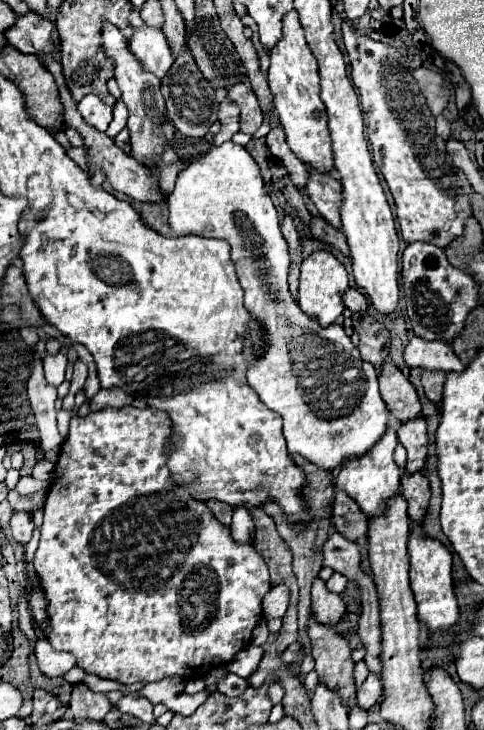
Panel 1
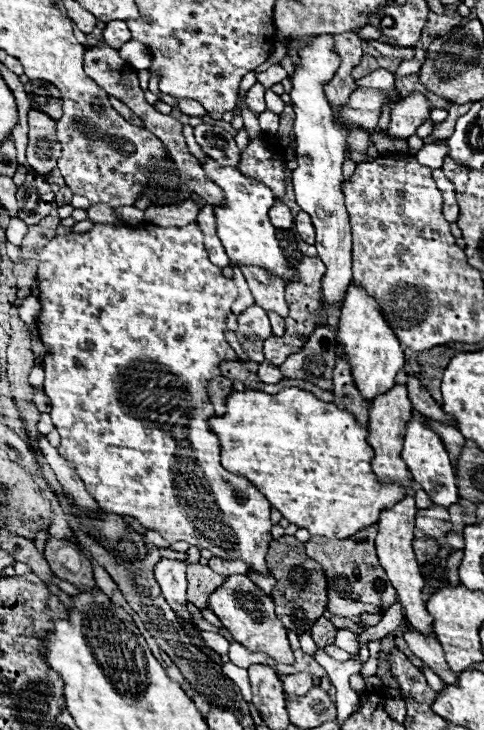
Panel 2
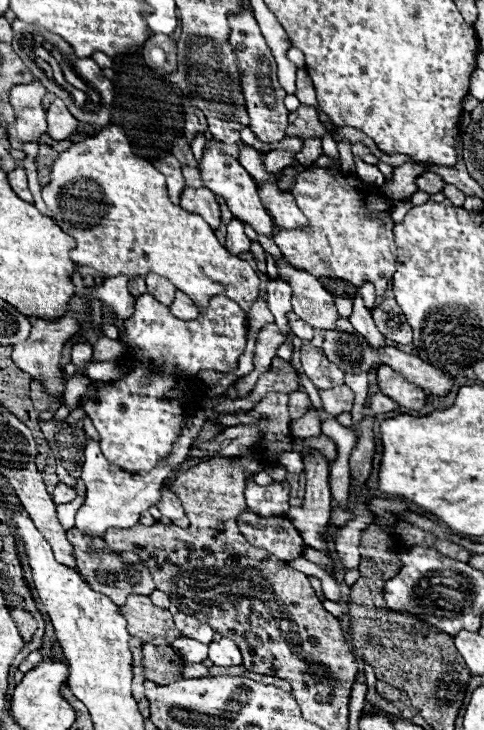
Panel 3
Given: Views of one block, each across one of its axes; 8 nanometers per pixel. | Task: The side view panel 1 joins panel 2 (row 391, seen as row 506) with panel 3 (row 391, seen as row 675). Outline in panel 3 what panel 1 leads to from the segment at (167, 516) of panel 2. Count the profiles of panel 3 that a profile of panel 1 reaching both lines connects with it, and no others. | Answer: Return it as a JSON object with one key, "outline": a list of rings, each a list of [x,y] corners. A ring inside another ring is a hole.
{"outline":[[[140,294],[136,298],[134,314],[124,322],[124,336],[122,342],[128,346],[126,356],[126,374],[114,382],[98,382],[94,386],[96,400],[82,400],[82,408],[92,418],[102,444],[102,454],[108,462],[124,468],[126,472],[140,472],[140,470],[152,470],[158,466],[160,460],[168,458],[174,442],[182,430],[182,424],[186,422],[186,416],[196,410],[198,396],[202,396],[202,386],[196,382],[198,372],[202,370],[214,370],[214,372],[236,372],[238,358],[246,350],[246,314],[244,310],[230,300],[228,296],[214,296],[210,298],[210,304],[204,312],[204,316],[196,320],[180,320],[176,318],[168,306],[158,304],[154,296]],[[142,380],[148,380],[148,384],[142,384]],[[178,392],[176,398],[168,400],[166,394]]]}

